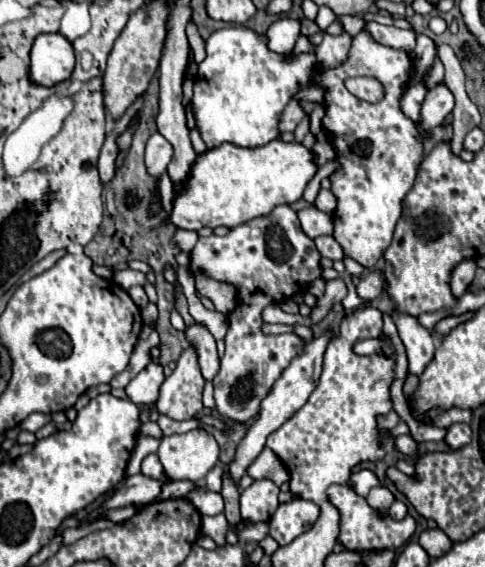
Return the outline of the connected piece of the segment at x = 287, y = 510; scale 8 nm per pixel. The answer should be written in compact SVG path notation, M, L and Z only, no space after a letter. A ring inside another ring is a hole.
M292 499L290 503L282 503L270 519L270 535L280 543L286 545L296 539L300 533L308 531L312 523L316 523L320 509L316 503L306 499Z

